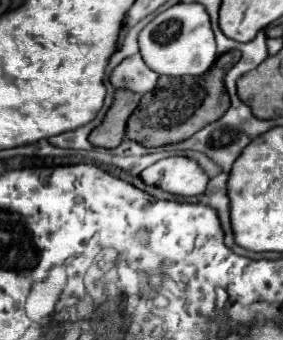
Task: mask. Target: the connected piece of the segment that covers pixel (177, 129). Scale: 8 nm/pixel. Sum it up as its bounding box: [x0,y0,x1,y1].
[127,62,229,148]

